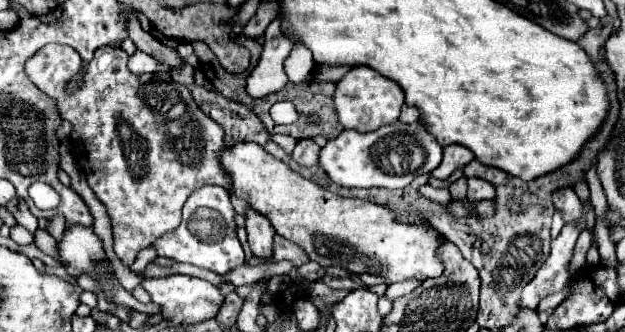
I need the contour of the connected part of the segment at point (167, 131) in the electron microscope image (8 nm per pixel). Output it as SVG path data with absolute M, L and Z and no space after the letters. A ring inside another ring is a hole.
M47 44L39 49L25 63L25 71L29 79L57 103L61 119L71 123L75 159L83 169L89 187L107 207L113 225L113 249L125 267L131 267L137 253L149 247L157 237L179 227L181 209L193 189L207 183L231 189L229 173L221 165L221 153L227 149L221 125L201 113L189 89L173 81L171 73L133 75L127 69L127 53L113 47L97 49L95 57L85 65L73 48L58 44ZM79 71L83 71L81 87L69 91L67 83L73 81Z

